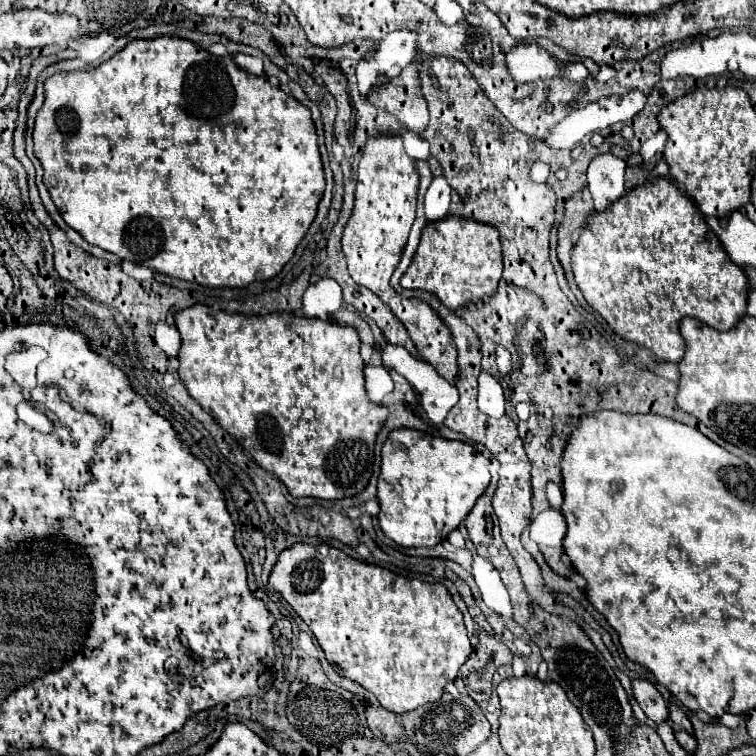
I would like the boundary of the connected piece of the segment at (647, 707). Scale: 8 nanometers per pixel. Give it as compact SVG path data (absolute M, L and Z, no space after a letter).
M635 679L633 681L633 697L637 699L639 707L643 709L643 713L653 721L653 723L663 723L669 717L667 711L667 703L661 697L661 693L655 689L653 683L649 683L647 679Z

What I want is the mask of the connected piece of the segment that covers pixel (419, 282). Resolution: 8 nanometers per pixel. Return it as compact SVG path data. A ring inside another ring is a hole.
M447 215L423 227L413 261L401 277L401 287L435 293L441 303L445 303L445 307L451 307L455 311L461 305L471 305L485 297L491 297L501 279L501 271L503 261L497 229L475 219Z

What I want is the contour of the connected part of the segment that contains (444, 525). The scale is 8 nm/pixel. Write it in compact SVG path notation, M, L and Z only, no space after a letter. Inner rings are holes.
M403 427L391 431L381 455L381 475L377 479L377 499L381 503L379 525L389 539L403 547L433 547L441 543L451 531L459 527L459 523L467 517L467 513L473 509L475 501L485 493L491 481L491 461L485 453L475 451L467 443L449 441L417 429Z

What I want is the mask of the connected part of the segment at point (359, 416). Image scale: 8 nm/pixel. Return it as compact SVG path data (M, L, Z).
M193 305L187 307L183 311L175 313L175 323L177 329L181 333L183 345L181 351L177 355L179 359L179 377L185 383L189 395L209 413L215 417L215 421L229 431L229 435L233 435L239 445L243 447L245 453L249 453L257 465L261 465L265 471L273 473L279 481L285 483L287 491L293 497L315 497L315 499L345 499L345 497L353 497L357 493L361 493L371 475L373 475L373 447L375 447L375 439L379 433L379 427L383 427L389 411L383 405L373 403L367 397L365 391L365 377L363 377L363 369L365 363L359 355L359 335L353 327L347 325L337 325L337 323L329 323L329 321L321 321L321 319L311 319L311 317L299 317L299 315L289 315L289 313L269 313L269 315L255 315L255 317L247 317L247 315L239 315L239 313L225 313L225 311L213 311L207 305Z

